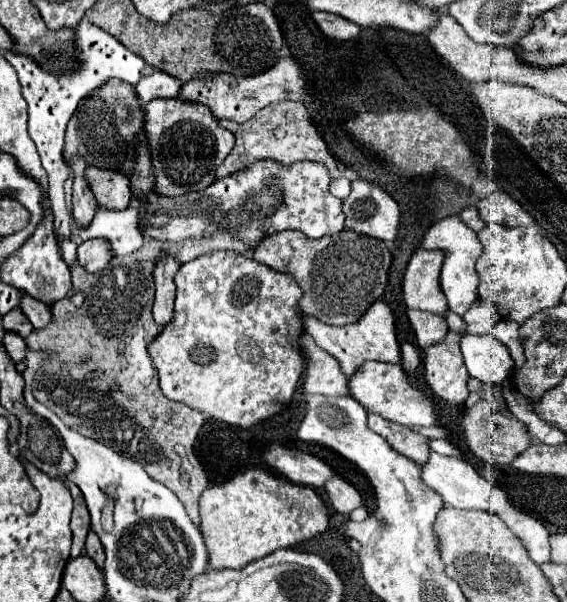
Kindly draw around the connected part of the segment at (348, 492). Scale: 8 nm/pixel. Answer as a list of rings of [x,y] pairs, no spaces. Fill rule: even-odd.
[[[337,475],[327,479],[323,489],[325,489],[333,509],[343,513],[343,515],[349,515],[355,507],[363,505],[363,499],[361,499],[359,491],[353,485],[349,485],[347,481],[343,481],[341,477],[337,477]]]

